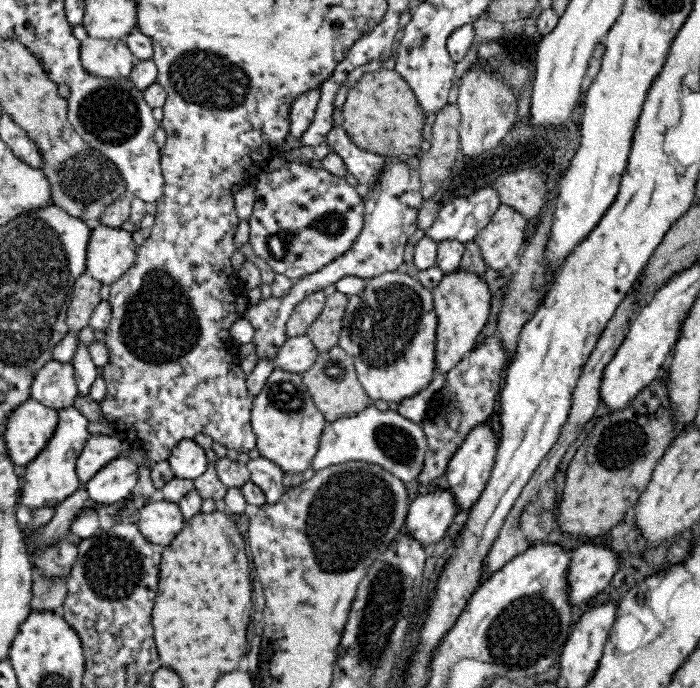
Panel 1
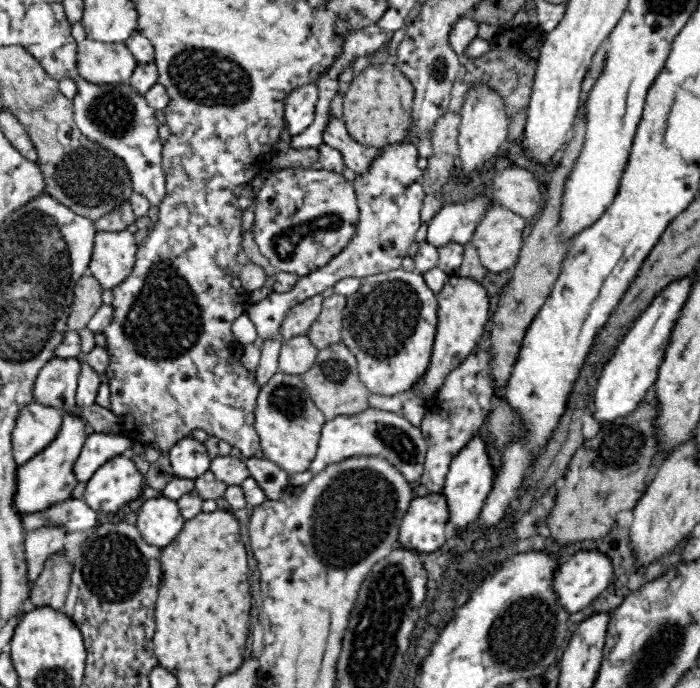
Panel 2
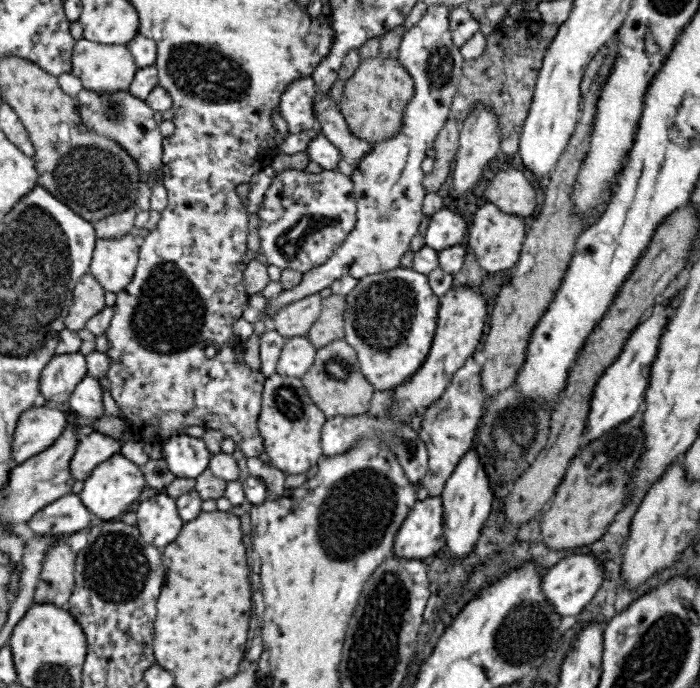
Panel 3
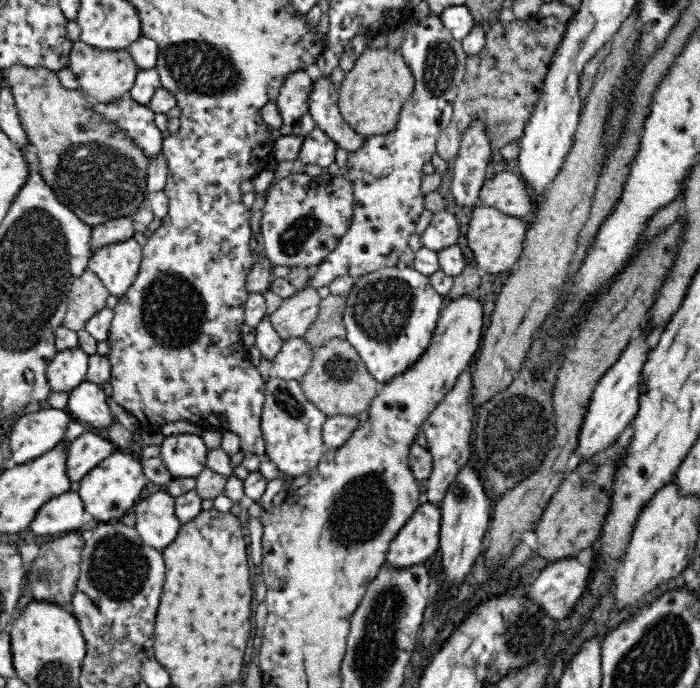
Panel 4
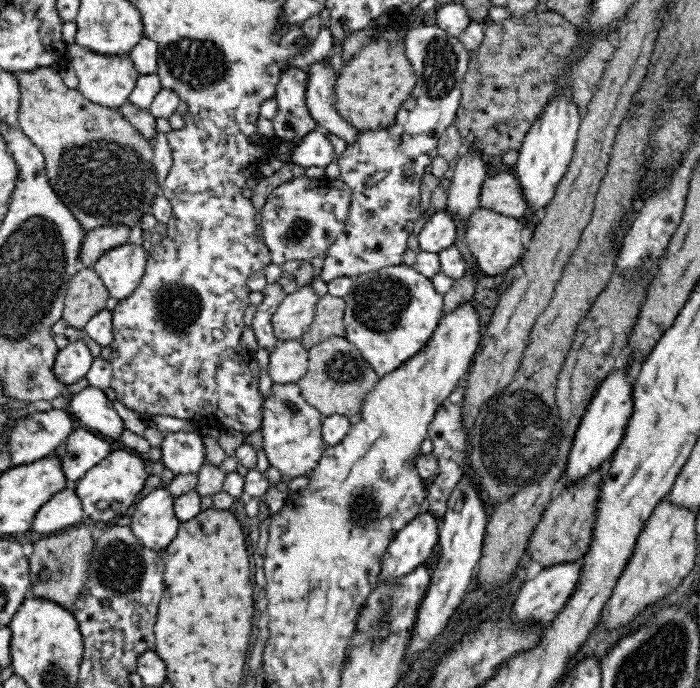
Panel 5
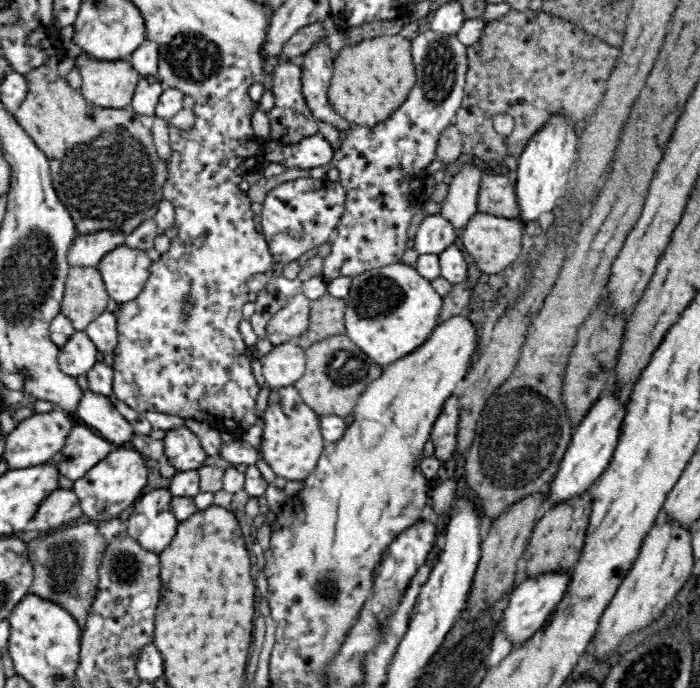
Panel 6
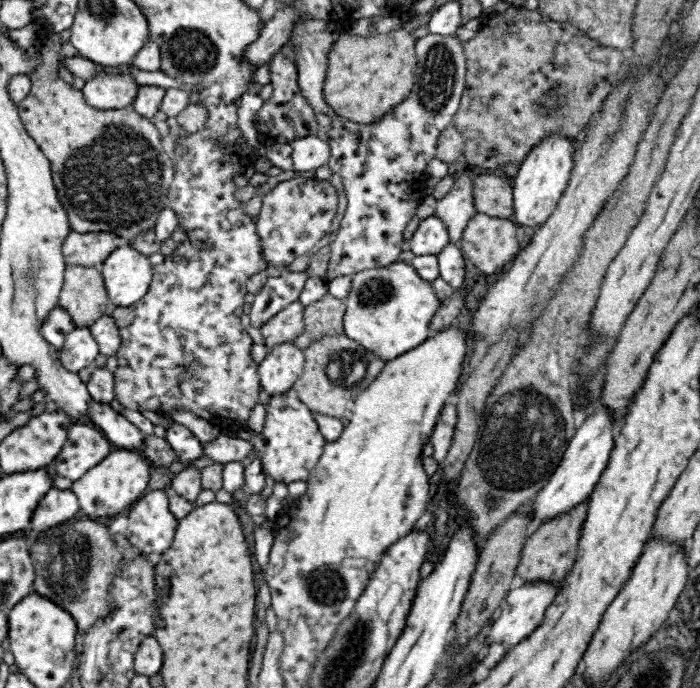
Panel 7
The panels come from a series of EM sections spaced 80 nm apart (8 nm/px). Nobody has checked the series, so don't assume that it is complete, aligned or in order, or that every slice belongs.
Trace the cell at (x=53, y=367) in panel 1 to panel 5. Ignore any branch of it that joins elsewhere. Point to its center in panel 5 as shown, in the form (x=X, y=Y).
(x=74, y=362)

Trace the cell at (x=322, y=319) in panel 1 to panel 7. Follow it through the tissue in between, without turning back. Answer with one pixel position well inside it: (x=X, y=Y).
(x=324, y=318)

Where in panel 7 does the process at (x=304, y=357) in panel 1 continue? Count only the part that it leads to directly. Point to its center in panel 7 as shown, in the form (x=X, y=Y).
(x=278, y=372)

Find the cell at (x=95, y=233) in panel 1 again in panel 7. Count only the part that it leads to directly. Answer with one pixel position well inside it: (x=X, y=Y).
(x=128, y=273)

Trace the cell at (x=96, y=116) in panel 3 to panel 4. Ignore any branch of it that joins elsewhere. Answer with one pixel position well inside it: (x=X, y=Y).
(x=138, y=120)

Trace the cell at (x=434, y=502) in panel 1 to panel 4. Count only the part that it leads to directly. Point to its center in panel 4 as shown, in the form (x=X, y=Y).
(x=419, y=538)

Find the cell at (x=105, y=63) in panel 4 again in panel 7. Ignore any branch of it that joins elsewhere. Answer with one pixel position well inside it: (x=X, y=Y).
(x=116, y=89)

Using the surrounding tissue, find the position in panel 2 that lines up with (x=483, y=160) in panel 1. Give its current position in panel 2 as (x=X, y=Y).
(x=483, y=160)

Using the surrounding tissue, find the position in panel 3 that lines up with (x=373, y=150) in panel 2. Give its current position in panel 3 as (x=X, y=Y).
(x=373, y=150)

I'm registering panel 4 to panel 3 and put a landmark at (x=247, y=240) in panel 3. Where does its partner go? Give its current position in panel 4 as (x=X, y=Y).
(x=247, y=240)

